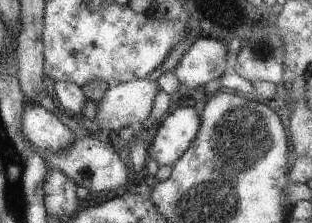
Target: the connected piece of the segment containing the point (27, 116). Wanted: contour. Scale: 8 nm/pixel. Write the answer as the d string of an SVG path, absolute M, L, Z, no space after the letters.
M24 102L21 133L31 145L41 151L59 152L68 150L83 136L77 136L51 111L40 104Z

